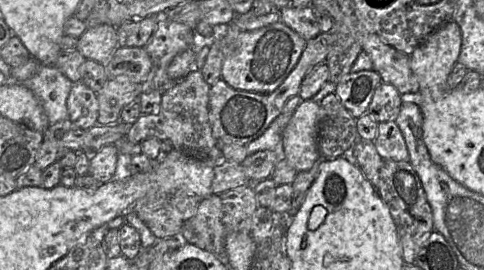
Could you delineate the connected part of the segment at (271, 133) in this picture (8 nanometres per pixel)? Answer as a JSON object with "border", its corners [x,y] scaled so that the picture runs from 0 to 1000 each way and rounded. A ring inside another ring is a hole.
{"border":[[[612,348],[589,381],[581,419],[541,500],[508,537],[512,574],[533,559],[564,556],[581,567],[583,493],[626,367]]]}

